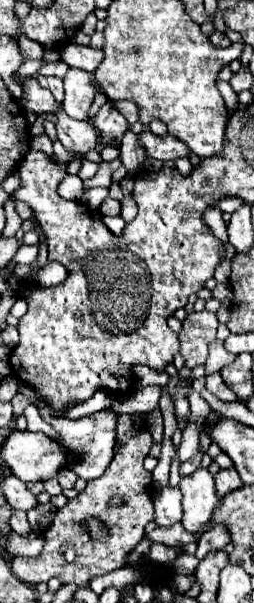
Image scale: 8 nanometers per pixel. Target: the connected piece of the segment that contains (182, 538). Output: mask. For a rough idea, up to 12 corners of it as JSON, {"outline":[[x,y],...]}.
{"outline":[[183,525],[157,527],[147,533],[153,543],[183,545],[197,543],[199,537],[191,537]]}

